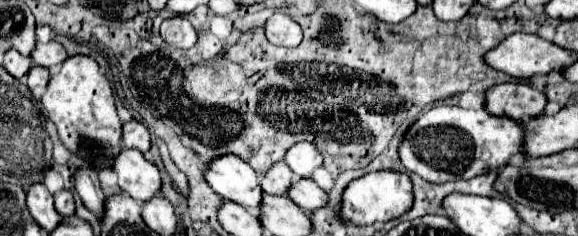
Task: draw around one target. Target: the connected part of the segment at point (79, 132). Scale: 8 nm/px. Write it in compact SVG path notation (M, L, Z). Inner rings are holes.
M87 55L69 57L61 67L53 71L51 81L47 85L47 93L43 95L41 103L47 109L49 119L55 123L59 139L71 153L73 161L83 161L85 165L97 171L113 167L113 159L123 151L123 123L117 115L113 89L107 77L99 71L95 59Z

